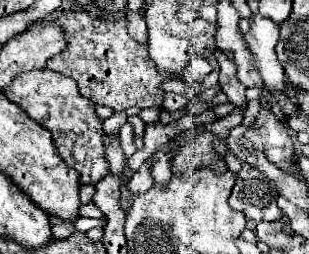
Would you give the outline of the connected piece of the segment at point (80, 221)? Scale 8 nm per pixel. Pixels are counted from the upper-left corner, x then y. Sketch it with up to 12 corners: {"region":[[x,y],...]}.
{"region":[[77,218],[73,224],[79,232],[105,228],[101,218]]}

